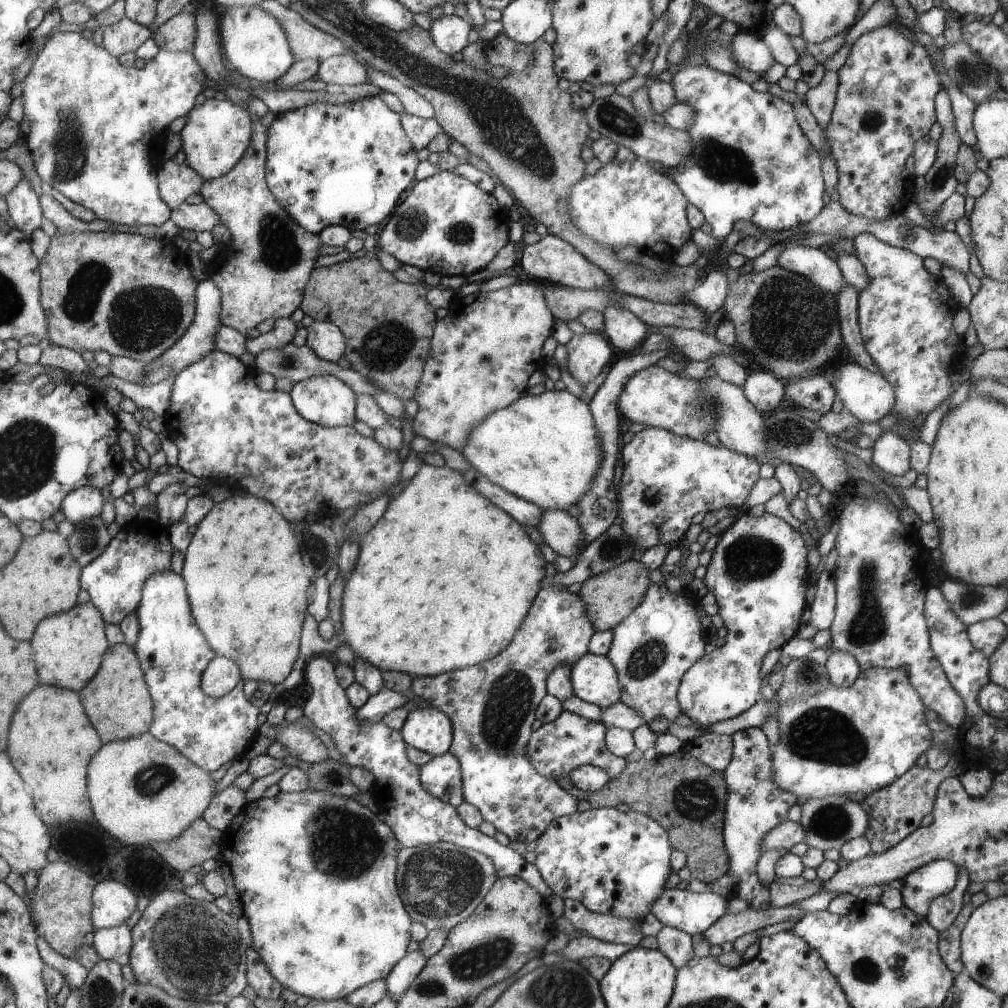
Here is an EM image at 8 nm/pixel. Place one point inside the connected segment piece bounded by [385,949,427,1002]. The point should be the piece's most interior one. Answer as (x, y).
(402, 976)

